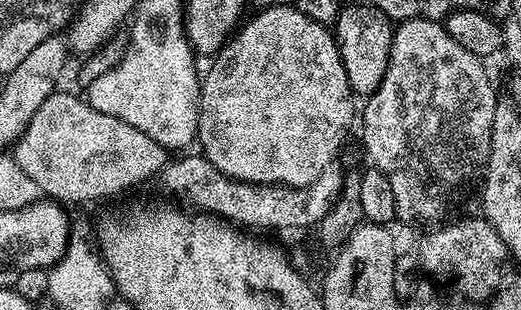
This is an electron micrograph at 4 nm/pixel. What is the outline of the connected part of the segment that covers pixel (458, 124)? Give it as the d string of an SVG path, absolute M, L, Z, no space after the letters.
M411 18L409 20L402 20L400 24L394 28L393 31L393 42L391 43L391 59L387 63L387 75L383 75L383 83L379 83L379 87L377 90L367 98L364 102L365 110L360 110L359 113L359 125L361 121L361 137L365 140L365 153L367 156L370 157L372 168L378 169L380 173L383 175L387 175L387 183L391 183L391 195L395 195L395 207L397 208L397 216L396 220L406 221L409 225L425 225L421 227L429 227L432 226L434 223L440 222L442 218L441 216L444 215L445 212L449 209L449 204L453 201L453 196L456 195L457 192L460 191L461 188L464 187L465 184L468 183L469 180L472 179L473 176L480 174L482 170L484 170L488 159L489 159L489 152L491 151L491 139L493 138L493 132L491 131L491 123L495 119L495 111L497 110L499 104L499 98L497 98L497 93L493 90L493 81L489 78L489 73L485 70L486 62L482 60L482 58L477 57L471 51L467 51L467 47L463 47L459 43L455 43L455 39L451 39L451 35L447 30L445 30L444 24L440 20L429 20L427 18Z

